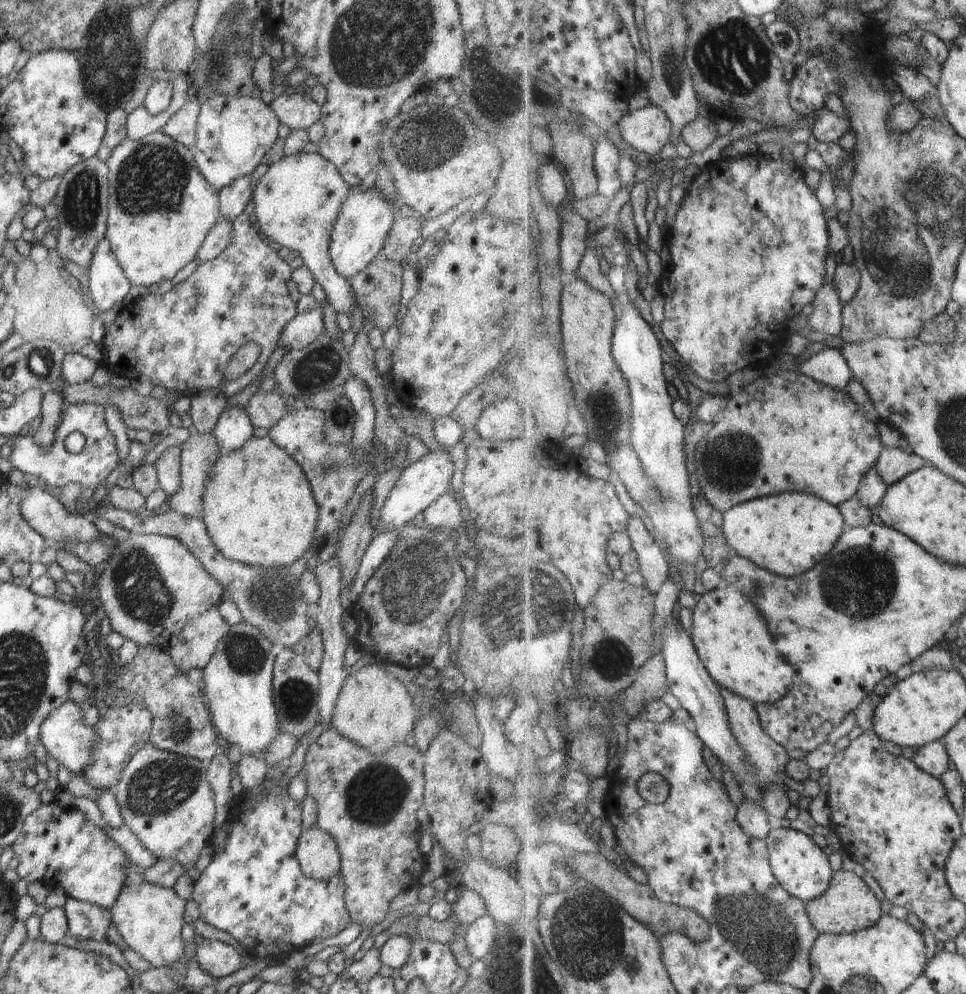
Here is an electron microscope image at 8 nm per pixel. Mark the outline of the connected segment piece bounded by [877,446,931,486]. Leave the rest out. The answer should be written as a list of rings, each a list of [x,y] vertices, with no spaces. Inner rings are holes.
[[[886,446],[877,464],[877,470],[890,486],[905,479],[909,474],[930,466],[930,462],[918,452],[904,450],[900,446]]]

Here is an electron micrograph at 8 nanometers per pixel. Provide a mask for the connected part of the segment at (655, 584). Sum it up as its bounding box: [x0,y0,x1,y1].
[628,516,672,594]

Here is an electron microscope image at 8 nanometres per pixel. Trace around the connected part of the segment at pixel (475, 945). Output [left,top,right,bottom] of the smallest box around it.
[465,914,498,960]

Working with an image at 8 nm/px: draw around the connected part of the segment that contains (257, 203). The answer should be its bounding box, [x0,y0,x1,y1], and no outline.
[254,152,355,317]

